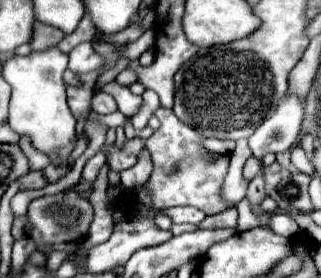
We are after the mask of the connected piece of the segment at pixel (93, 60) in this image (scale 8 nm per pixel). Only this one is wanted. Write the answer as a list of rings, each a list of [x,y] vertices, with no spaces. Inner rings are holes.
[[[81,43],[69,53],[69,65],[67,69],[73,73],[87,73],[95,71],[103,65],[103,59],[99,53],[95,53],[91,43]]]

